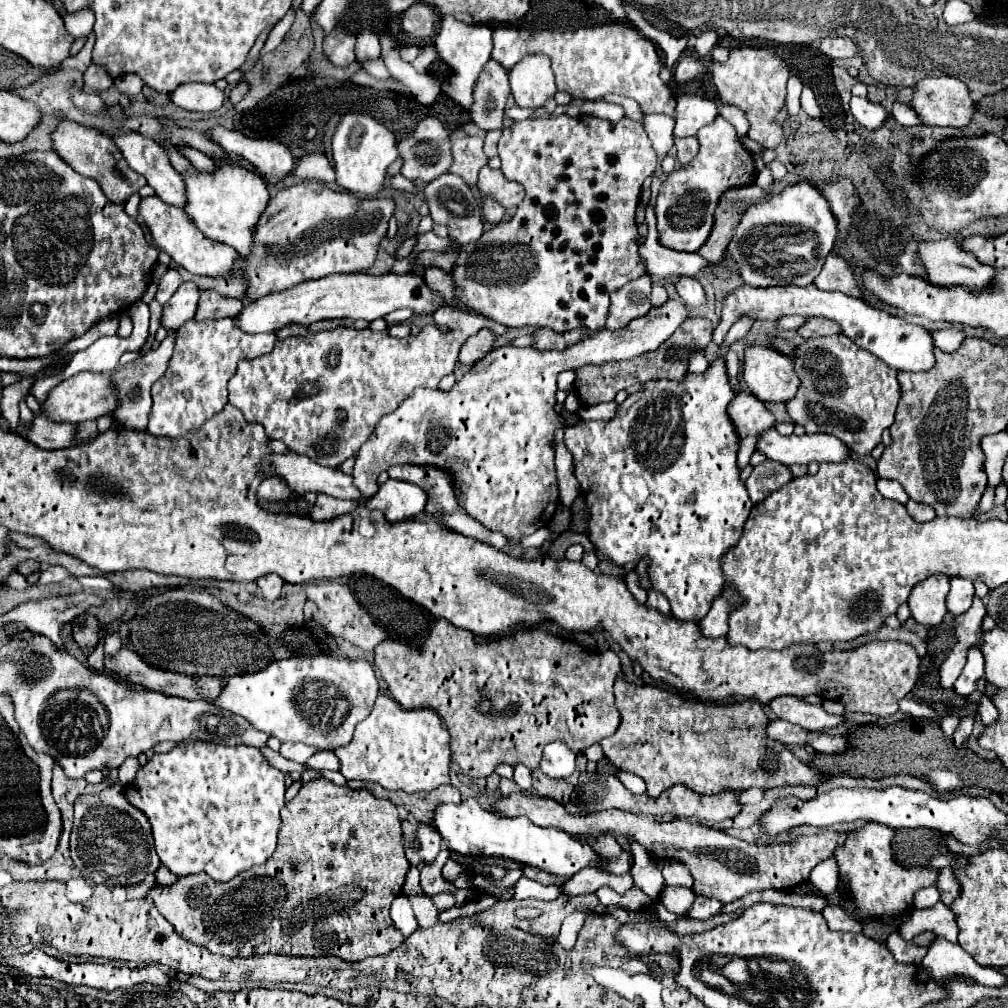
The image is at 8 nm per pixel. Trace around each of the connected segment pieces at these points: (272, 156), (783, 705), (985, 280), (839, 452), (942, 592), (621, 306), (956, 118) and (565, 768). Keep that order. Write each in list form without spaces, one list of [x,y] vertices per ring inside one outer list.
[[[216,127],[208,135],[228,153],[236,153],[248,159],[256,167],[256,173],[270,185],[284,181],[286,175],[290,173],[292,155],[290,149],[280,141],[250,139],[240,131],[228,130],[224,127]]]
[[[794,695],[776,697],[776,699],[772,699],[772,703],[768,707],[774,717],[802,725],[810,731],[834,729],[846,721],[842,715],[832,715],[832,713],[824,711],[822,705],[806,703],[802,697],[794,697]]]
[[[944,239],[934,243],[920,243],[918,255],[922,265],[928,269],[930,283],[950,287],[950,285],[968,285],[972,291],[982,291],[984,287],[992,287],[996,283],[996,269],[990,265],[980,263],[970,251],[964,251],[956,239]]]
[[[770,427],[768,431],[764,431],[764,435],[760,435],[756,451],[788,467],[796,463],[798,465],[810,465],[812,461],[838,463],[850,459],[850,449],[832,435],[816,433],[802,437],[798,435],[782,437],[776,431],[776,427]]]
[[[932,575],[924,583],[918,583],[918,587],[912,589],[912,595],[908,597],[908,605],[912,611],[912,617],[928,627],[940,625],[946,609],[946,595],[948,595],[948,583],[950,577],[946,575]]]
[[[644,275],[612,293],[610,317],[606,321],[606,327],[610,327],[612,331],[620,329],[628,325],[632,319],[646,315],[648,311],[650,311],[650,279],[648,275]]]
[[[926,77],[916,89],[910,107],[926,125],[968,127],[974,115],[974,99],[966,83],[956,77]]]
[[[554,739],[544,747],[542,759],[540,759],[540,769],[548,777],[554,779],[564,779],[574,773],[574,759],[576,753],[560,739]]]

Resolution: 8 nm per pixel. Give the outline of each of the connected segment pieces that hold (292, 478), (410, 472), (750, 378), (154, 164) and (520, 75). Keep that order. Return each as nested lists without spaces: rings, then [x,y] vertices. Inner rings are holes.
[[[296,453],[288,455],[272,455],[272,463],[266,459],[264,463],[272,465],[268,475],[282,475],[288,485],[302,497],[306,491],[326,493],[336,499],[350,499],[356,503],[366,503],[370,497],[360,495],[352,483],[352,475],[344,475],[338,469],[322,467],[312,463],[312,459]]]
[[[392,465],[388,467],[388,475],[390,479],[414,483],[422,487],[428,495],[432,495],[428,497],[428,505],[426,505],[426,513],[430,517],[438,513],[462,513],[452,483],[448,479],[450,475],[444,475],[442,469],[426,467],[426,465]]]
[[[758,345],[746,349],[744,381],[750,391],[764,403],[786,403],[796,395],[800,385],[800,377],[794,371],[792,359],[782,353],[776,353],[770,347]]]
[[[140,133],[112,135],[112,139],[120,151],[124,151],[128,165],[146,177],[148,185],[162,201],[184,207],[184,179],[152,139],[142,137]]]
[[[524,57],[510,73],[512,95],[518,107],[538,109],[544,107],[548,99],[556,95],[554,73],[550,67],[550,59],[542,57]]]

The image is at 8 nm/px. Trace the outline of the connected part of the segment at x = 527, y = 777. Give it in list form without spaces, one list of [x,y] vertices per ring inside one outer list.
[[[516,763],[514,765],[514,783],[522,791],[526,791],[526,789],[532,787],[532,775],[530,775],[530,769],[526,765],[522,765],[522,763]]]

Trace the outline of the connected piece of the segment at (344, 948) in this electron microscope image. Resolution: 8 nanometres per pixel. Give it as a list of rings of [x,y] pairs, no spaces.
[[[328,779],[304,783],[300,793],[284,805],[278,847],[266,863],[240,871],[236,879],[216,883],[208,875],[182,875],[172,885],[154,885],[148,897],[156,909],[188,941],[228,957],[264,953],[286,955],[336,955],[346,961],[388,955],[406,939],[390,917],[390,905],[400,895],[410,863],[404,855],[402,819],[396,805],[372,797],[366,789],[334,785]]]

